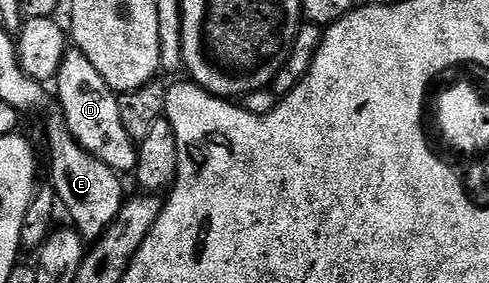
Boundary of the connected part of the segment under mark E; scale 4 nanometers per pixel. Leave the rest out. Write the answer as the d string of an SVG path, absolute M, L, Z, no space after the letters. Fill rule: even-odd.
M52 108L48 114L48 150L52 153L50 185L56 194L56 201L61 204L62 208L65 208L70 216L73 229L78 231L85 243L91 244L104 234L106 228L117 218L118 212L126 201L124 186L120 183L121 175L80 147L78 140L74 140L70 128L64 122L64 113L58 108Z

